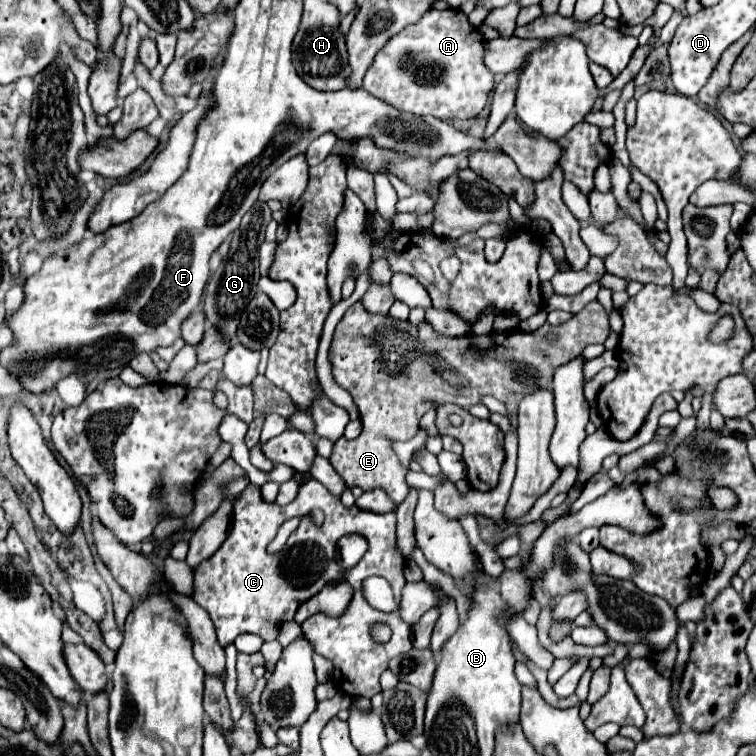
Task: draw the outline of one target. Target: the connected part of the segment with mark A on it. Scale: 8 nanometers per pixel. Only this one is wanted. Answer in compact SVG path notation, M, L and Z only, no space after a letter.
M433 10L425 14L421 22L417 22L415 26L407 26L385 44L385 48L375 56L373 64L365 72L363 88L389 106L395 106L401 112L411 112L415 116L431 114L439 120L475 118L485 108L495 82L495 74L483 62L485 50L487 42L483 34L479 32L479 28L469 24L467 16L461 10Z

